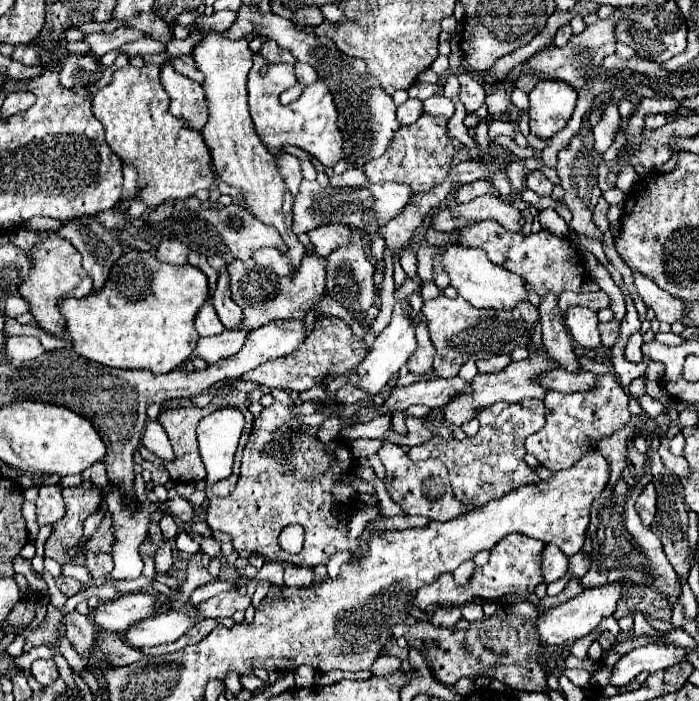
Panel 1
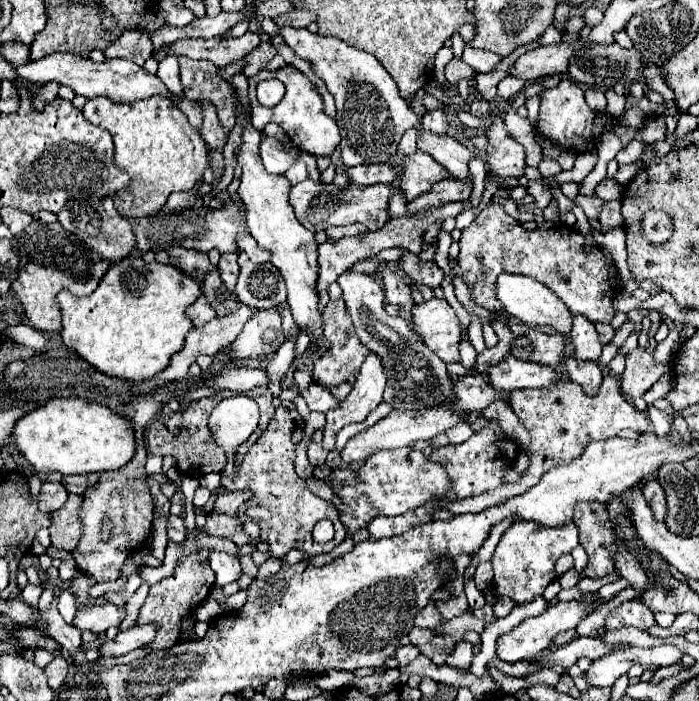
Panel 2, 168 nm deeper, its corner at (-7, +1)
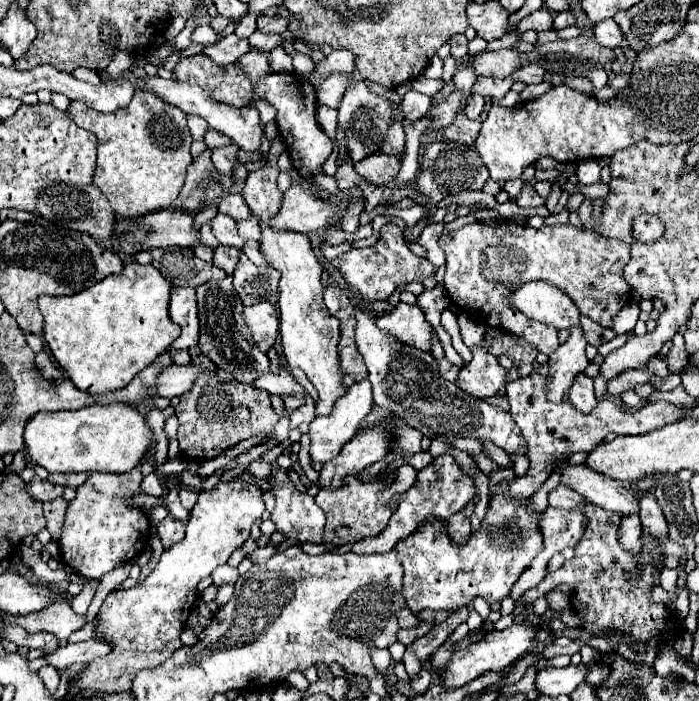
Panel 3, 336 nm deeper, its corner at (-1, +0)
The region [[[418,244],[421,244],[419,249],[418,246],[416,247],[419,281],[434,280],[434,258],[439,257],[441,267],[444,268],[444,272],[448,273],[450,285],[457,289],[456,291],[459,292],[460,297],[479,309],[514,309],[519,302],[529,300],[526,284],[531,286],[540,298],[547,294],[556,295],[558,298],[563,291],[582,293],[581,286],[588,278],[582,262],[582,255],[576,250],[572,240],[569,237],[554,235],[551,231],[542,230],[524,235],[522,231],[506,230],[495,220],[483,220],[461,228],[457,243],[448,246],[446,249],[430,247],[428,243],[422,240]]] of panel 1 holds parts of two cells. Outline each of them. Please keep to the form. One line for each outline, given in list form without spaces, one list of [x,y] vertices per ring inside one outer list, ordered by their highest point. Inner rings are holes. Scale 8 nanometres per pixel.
[[[483,220],[461,228],[456,244],[483,249],[492,263],[523,277],[540,298],[547,294],[558,298],[563,291],[582,293],[581,286],[588,278],[582,255],[576,250],[572,240],[554,235],[551,231],[542,230],[524,235],[522,231],[506,230],[495,220]]]
[[[419,241],[421,247],[416,247],[418,256],[418,279],[421,282],[434,280],[434,258],[439,257],[441,267],[448,273],[450,285],[457,289],[459,296],[468,301],[470,305],[479,309],[511,310],[519,302],[529,300],[526,282],[517,273],[511,273],[503,266],[495,265],[483,252],[476,247],[462,247],[453,244],[446,249],[430,247],[425,241]]]

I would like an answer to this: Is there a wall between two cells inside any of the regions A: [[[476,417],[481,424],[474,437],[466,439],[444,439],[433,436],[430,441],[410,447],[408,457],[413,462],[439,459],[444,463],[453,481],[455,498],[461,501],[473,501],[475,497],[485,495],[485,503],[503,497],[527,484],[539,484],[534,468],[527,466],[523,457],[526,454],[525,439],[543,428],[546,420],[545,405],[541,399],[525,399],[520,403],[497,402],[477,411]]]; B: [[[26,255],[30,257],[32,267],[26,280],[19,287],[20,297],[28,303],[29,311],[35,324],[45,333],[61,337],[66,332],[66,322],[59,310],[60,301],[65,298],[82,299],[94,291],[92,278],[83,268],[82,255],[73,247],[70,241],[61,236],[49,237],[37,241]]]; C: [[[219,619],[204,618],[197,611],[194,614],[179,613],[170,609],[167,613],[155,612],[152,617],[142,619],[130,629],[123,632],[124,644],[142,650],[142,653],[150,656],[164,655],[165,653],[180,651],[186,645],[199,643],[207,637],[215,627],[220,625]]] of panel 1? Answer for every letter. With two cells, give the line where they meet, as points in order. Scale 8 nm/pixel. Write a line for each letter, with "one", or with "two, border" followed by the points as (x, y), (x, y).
A: one
B: one
C: two, border (203, 617), (199, 623), (188, 629), (176, 640), (146, 646), (141, 649)

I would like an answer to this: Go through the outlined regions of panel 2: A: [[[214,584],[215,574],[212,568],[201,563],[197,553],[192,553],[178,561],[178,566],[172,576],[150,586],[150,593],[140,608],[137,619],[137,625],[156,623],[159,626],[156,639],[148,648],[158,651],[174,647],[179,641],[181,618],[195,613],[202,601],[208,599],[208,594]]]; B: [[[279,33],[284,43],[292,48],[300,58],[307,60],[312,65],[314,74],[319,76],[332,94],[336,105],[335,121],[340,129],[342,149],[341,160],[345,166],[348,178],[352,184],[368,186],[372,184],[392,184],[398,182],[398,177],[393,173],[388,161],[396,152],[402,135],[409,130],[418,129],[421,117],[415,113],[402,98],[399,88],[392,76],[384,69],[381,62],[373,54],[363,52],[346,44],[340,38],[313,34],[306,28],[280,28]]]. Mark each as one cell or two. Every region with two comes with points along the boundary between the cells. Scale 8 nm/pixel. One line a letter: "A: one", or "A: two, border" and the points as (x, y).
A: one
B: two, border (387, 162), (356, 164), (345, 168)

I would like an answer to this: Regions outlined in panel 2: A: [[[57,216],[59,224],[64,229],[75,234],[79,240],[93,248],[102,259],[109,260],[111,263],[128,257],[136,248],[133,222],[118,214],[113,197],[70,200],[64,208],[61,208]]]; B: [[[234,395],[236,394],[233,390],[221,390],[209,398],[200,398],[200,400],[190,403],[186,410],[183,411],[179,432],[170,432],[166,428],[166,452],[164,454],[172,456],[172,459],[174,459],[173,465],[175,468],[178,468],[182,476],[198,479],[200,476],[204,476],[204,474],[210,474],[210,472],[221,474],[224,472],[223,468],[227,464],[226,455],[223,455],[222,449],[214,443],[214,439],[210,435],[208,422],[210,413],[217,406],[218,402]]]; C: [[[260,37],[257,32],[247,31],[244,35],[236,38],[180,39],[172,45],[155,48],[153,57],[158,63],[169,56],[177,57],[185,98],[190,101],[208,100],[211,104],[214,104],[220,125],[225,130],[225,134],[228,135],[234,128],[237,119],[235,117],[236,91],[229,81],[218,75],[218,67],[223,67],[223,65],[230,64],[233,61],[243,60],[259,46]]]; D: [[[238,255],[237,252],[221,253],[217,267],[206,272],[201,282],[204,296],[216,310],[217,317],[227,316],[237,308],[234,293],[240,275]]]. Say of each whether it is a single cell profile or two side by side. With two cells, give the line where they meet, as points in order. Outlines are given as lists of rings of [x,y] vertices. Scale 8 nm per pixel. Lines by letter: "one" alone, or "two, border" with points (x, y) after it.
A: one
B: one
C: two, border (177, 57), (185, 55), (192, 59), (205, 59), (217, 67)
D: two, border (217, 268), (222, 286), (229, 294), (233, 294)

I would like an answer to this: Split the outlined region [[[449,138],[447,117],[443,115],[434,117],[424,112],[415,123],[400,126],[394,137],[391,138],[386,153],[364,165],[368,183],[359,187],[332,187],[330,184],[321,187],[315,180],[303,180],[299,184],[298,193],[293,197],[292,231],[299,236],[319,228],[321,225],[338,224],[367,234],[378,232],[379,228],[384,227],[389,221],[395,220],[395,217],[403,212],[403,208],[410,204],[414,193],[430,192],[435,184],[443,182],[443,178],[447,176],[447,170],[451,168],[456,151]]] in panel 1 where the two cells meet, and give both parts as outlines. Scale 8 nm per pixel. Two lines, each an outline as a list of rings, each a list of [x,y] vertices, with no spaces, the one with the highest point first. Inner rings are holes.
[[[423,113],[415,123],[400,126],[391,138],[386,153],[364,165],[368,182],[398,182],[411,186],[414,193],[430,192],[435,184],[443,182],[453,163],[456,149],[448,133],[448,119],[443,115],[434,117]]]
[[[303,180],[299,184],[298,193],[293,197],[292,231],[299,236],[321,225],[338,224],[373,234],[389,221],[395,220],[395,217],[403,212],[403,208],[410,204],[412,196],[414,190],[405,183],[368,182],[359,187],[332,187],[330,184],[321,187],[315,180]]]

